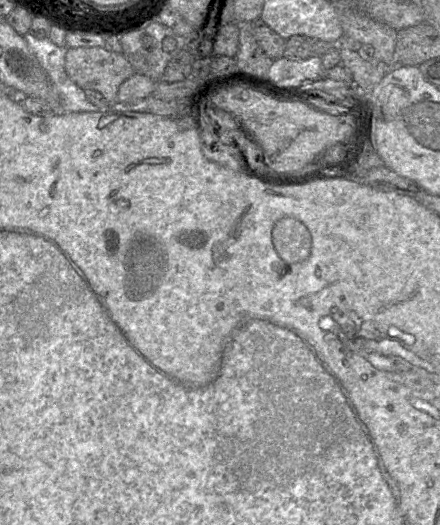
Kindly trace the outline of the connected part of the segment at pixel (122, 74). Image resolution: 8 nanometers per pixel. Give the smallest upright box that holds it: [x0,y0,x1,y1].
[65,47,134,103]

